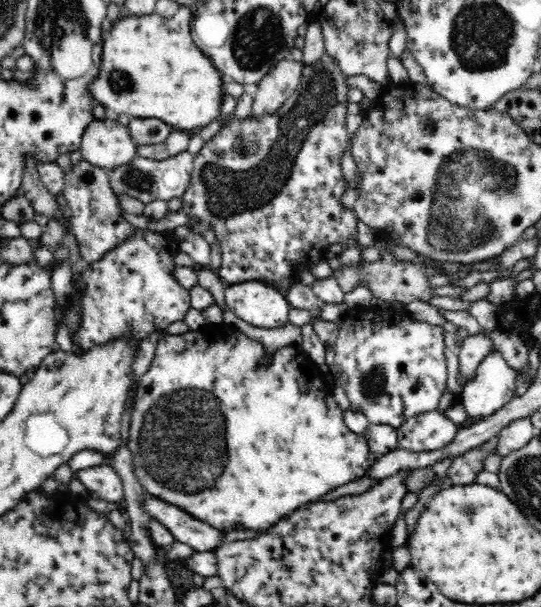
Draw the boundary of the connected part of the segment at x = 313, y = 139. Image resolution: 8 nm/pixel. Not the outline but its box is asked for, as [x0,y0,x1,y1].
[180,50,363,291]

